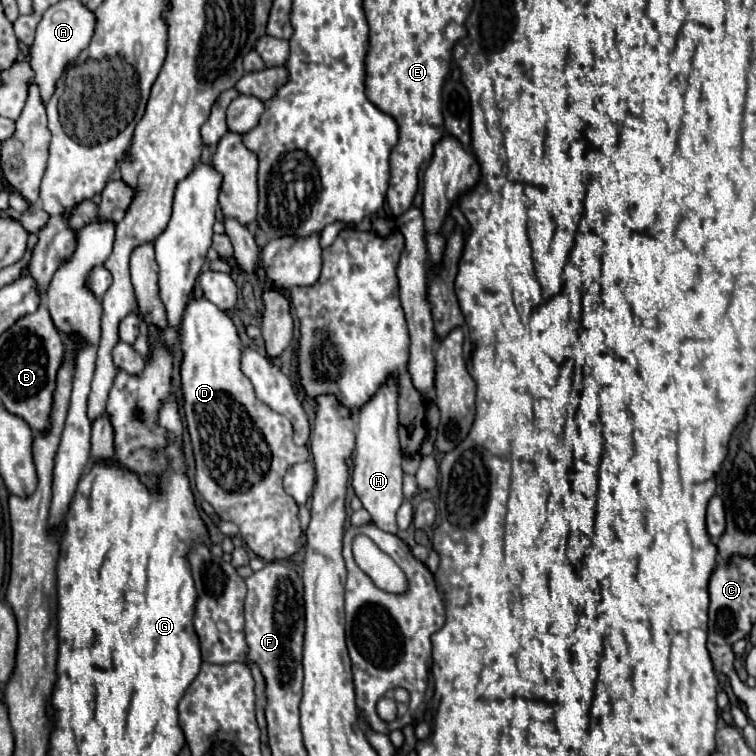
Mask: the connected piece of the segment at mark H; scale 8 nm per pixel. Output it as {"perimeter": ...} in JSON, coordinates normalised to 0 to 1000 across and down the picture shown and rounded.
{"perimeter":[[[517,500],[504,516],[472,545],[472,593],[467,608],[467,630],[464,640],[478,661],[480,672],[491,683],[491,693],[504,698],[507,704],[525,706],[522,677],[533,667],[533,603],[528,598],[528,577],[525,577],[525,505]]]}

